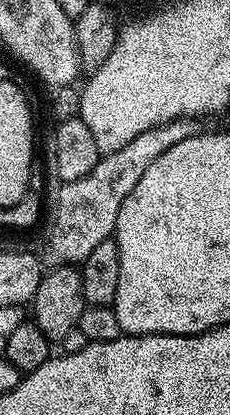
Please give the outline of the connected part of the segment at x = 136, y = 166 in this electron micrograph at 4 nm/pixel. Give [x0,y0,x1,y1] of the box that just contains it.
[43,116,203,268]

